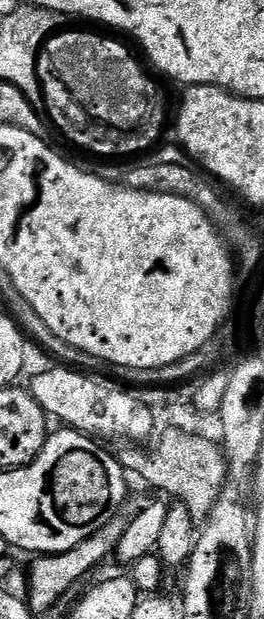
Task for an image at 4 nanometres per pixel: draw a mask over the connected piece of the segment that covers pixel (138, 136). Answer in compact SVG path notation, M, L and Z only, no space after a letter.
M42 52L40 54L40 56L38 56L37 74L39 75L39 87L41 88L41 94L43 95L43 103L45 104L44 112L47 114L47 117L48 117L48 113L49 113L49 117L50 117L50 118L48 117L48 120L51 122L51 125L52 125L51 120L53 120L54 127L57 128L58 131L61 132L62 135L65 136L66 139L69 140L71 144L78 145L78 147L81 148L83 152L94 153L94 155L97 157L133 157L136 155L136 153L147 152L148 149L151 148L152 145L155 144L156 141L160 139L161 129L159 126L156 125L155 122L153 122L153 119L146 119L146 120L142 121L141 124L138 125L137 128L132 131L126 131L124 129L113 129L109 125L104 125L104 123L102 121L96 121L96 119L94 119L92 117L92 115L90 115L90 113L88 113L88 111L85 110L84 107L82 107L82 105L80 105L80 103L73 98L73 96L71 95L71 91L67 91L67 87L63 83L63 79L59 79L59 75L55 71L55 63L51 63L51 55L47 55L46 53Z

